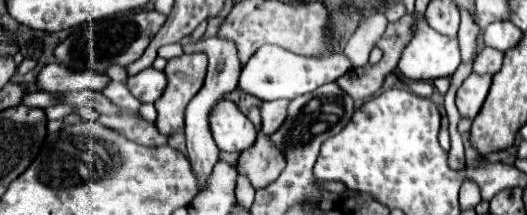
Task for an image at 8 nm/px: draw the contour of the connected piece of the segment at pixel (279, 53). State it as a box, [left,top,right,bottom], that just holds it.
[238,46,352,100]

